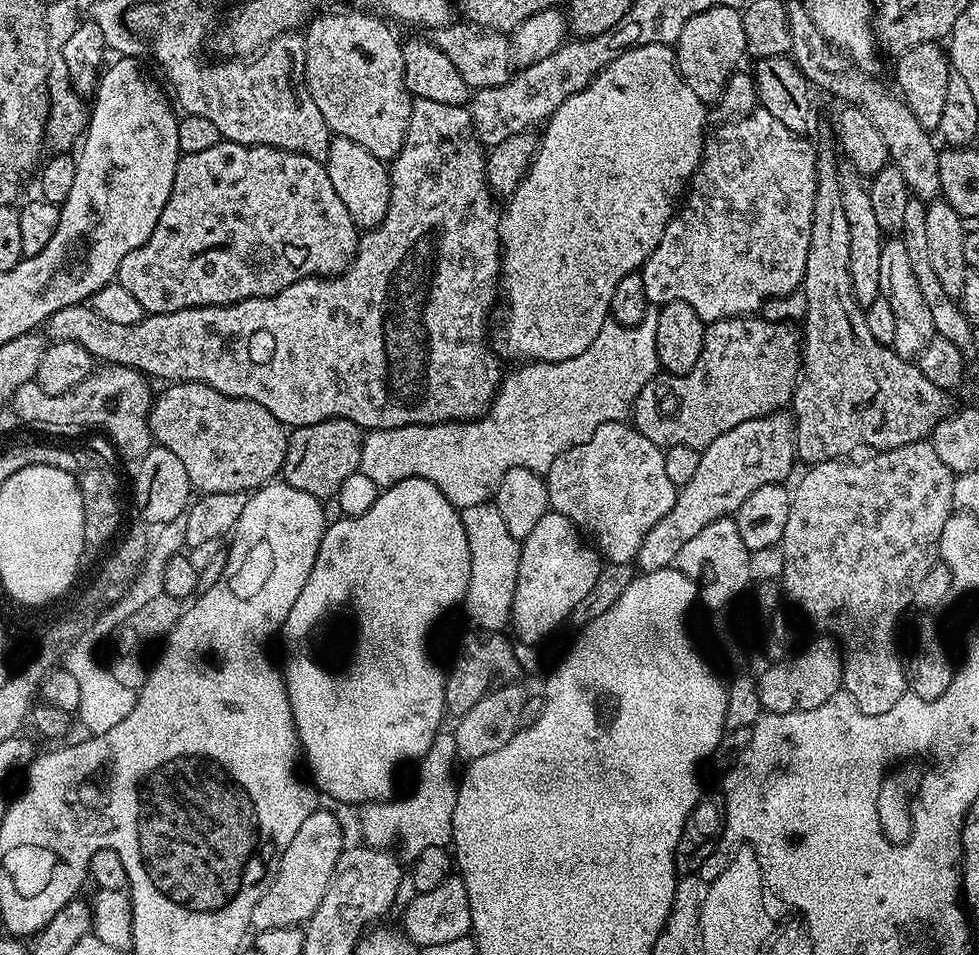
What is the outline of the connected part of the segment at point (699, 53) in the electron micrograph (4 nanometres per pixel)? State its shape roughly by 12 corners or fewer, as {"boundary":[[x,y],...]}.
{"boundary":[[741,9],[694,14],[674,45],[701,104],[723,97],[745,59]]}

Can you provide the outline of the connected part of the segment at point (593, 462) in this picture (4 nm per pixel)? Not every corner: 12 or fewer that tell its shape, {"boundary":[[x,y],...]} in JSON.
{"boundary":[[624,420],[559,454],[551,511],[632,564],[678,491]]}

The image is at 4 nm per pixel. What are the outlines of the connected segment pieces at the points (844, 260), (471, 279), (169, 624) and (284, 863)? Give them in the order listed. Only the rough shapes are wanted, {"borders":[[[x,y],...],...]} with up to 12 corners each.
{"borders":[[[838,140],[816,190],[792,392],[805,465],[928,440],[949,393],[850,282]],[[413,99],[339,276],[47,339],[301,428],[477,420],[502,212]],[[163,591],[114,627],[106,667],[144,685],[150,657],[180,621]],[[334,813],[302,822],[254,906],[261,932],[307,925],[345,847]]]}

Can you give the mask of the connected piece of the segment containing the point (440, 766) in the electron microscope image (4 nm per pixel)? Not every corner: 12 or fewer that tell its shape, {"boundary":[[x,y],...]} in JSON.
{"boundary":[[437,733],[406,798],[360,809],[361,840],[415,859],[452,840],[457,740]]}

